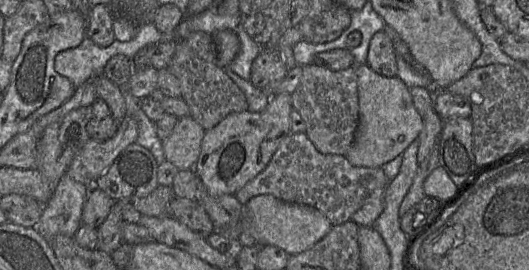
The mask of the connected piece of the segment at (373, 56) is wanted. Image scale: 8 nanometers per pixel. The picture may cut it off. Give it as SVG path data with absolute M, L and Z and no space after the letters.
M376 32L369 44L366 64L376 73L385 77L397 75L395 50L389 37L383 32Z

